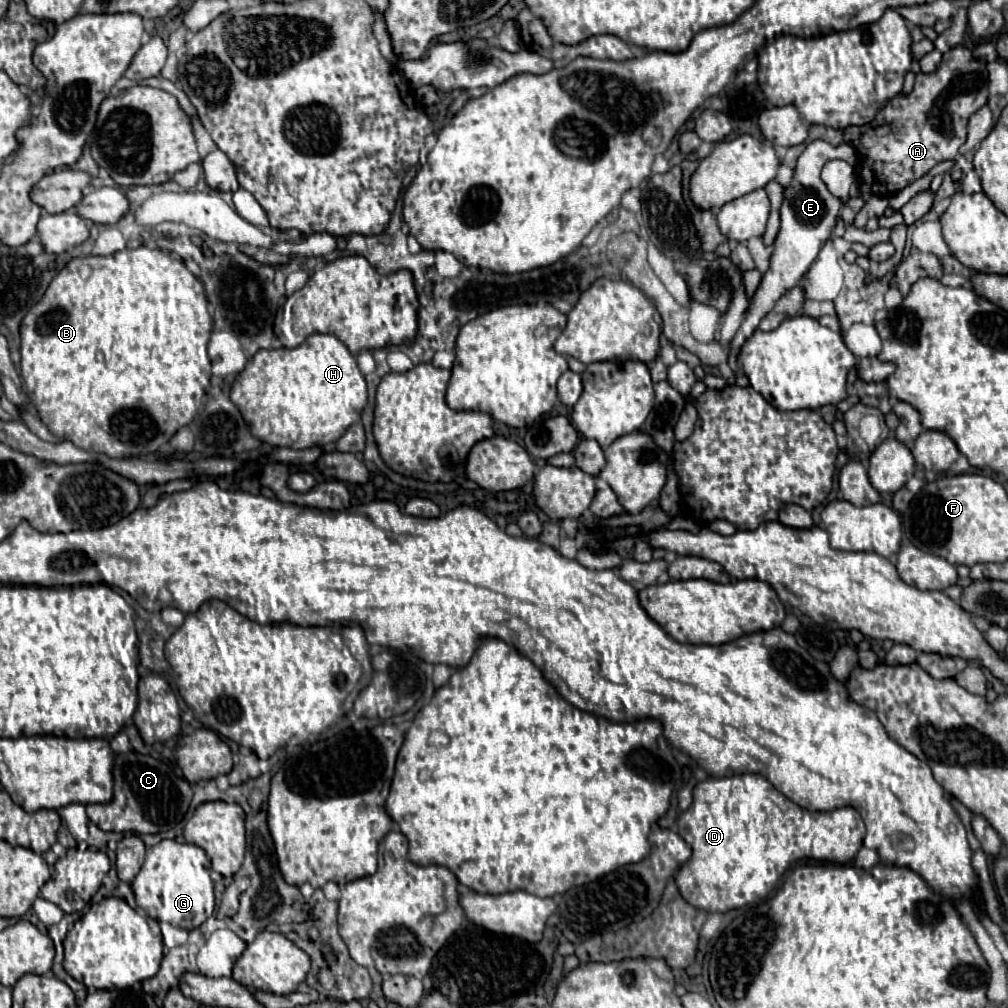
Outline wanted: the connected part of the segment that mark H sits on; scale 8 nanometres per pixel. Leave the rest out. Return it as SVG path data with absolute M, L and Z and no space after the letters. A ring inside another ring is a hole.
M315 333L295 349L257 351L237 375L231 401L243 413L251 433L273 447L327 447L359 419L367 405L367 383L355 357L335 335Z

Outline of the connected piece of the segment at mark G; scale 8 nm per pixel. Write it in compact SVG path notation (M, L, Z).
M163 839L147 851L145 863L131 883L137 907L159 923L171 923L189 931L197 929L215 909L213 881L209 873L211 861L201 847L176 839Z

